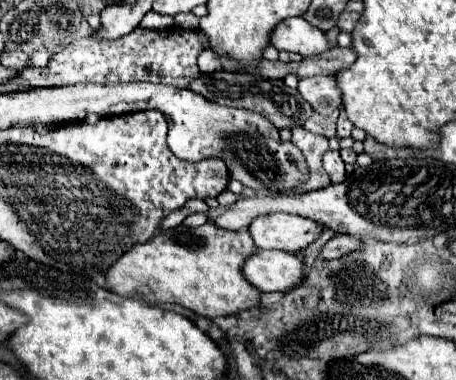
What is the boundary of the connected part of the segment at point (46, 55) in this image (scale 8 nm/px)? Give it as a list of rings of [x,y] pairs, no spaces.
[[[47,48],[35,50],[35,52],[29,56],[29,62],[27,62],[25,68],[45,68],[51,58],[53,58],[53,52],[51,52],[51,50],[47,50]]]

